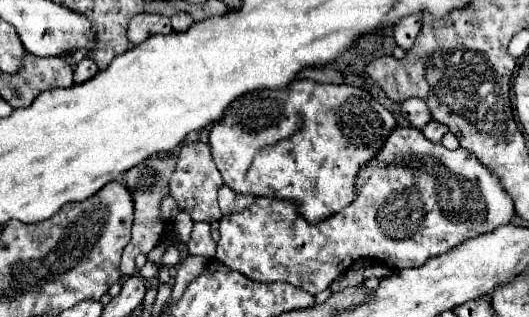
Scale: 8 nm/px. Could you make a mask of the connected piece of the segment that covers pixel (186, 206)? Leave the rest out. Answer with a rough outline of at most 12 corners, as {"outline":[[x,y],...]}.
{"outline":[[204,141],[186,143],[170,195],[194,221],[222,219],[224,185]]}

